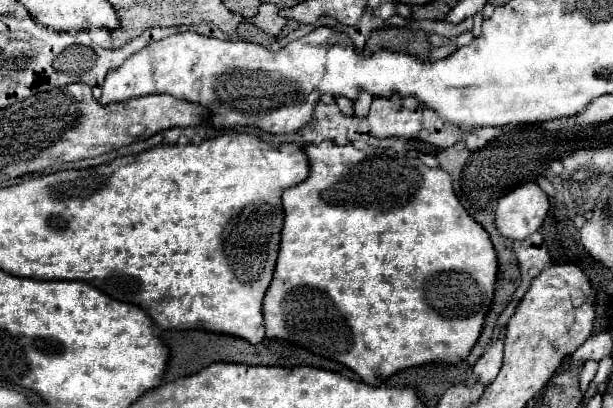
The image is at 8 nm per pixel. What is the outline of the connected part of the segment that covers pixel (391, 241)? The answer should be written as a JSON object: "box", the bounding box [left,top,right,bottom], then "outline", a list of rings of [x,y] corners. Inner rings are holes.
{"box":[263,141,499,385],"outline":[[[323,141],[317,147],[307,145],[305,151],[311,161],[311,175],[297,187],[283,191],[285,223],[283,223],[283,233],[281,233],[281,249],[279,249],[279,257],[277,257],[275,277],[269,285],[269,289],[265,293],[265,301],[263,301],[267,337],[291,341],[291,343],[297,343],[299,347],[309,349],[315,355],[339,361],[345,367],[349,367],[351,371],[355,371],[365,383],[373,383],[373,385],[379,385],[393,373],[407,369],[407,367],[419,367],[419,365],[427,365],[427,363],[457,365],[457,363],[465,361],[483,331],[485,317],[493,303],[499,263],[497,263],[497,253],[491,245],[489,233],[459,203],[459,199],[453,191],[449,173],[445,173],[443,169],[429,169],[419,159],[397,155],[397,151],[393,147],[355,149],[351,143],[337,145],[335,141]],[[339,333],[347,333],[347,337],[351,337],[351,345],[347,345],[343,349],[341,347],[337,349],[335,345],[323,345],[325,341],[329,341],[329,343],[333,339],[337,341]]]}

